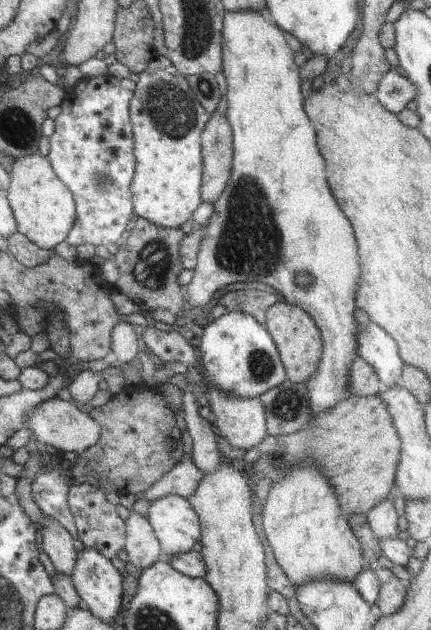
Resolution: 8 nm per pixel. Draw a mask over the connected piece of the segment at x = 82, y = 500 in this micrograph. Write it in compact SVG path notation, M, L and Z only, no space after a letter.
M70 480L67 489L67 505L75 521L74 536L82 541L85 548L99 549L104 557L112 560L124 547L124 537L127 537L127 525L124 525L124 521L117 514L116 507L106 501L100 488L92 487L91 484L78 484Z

